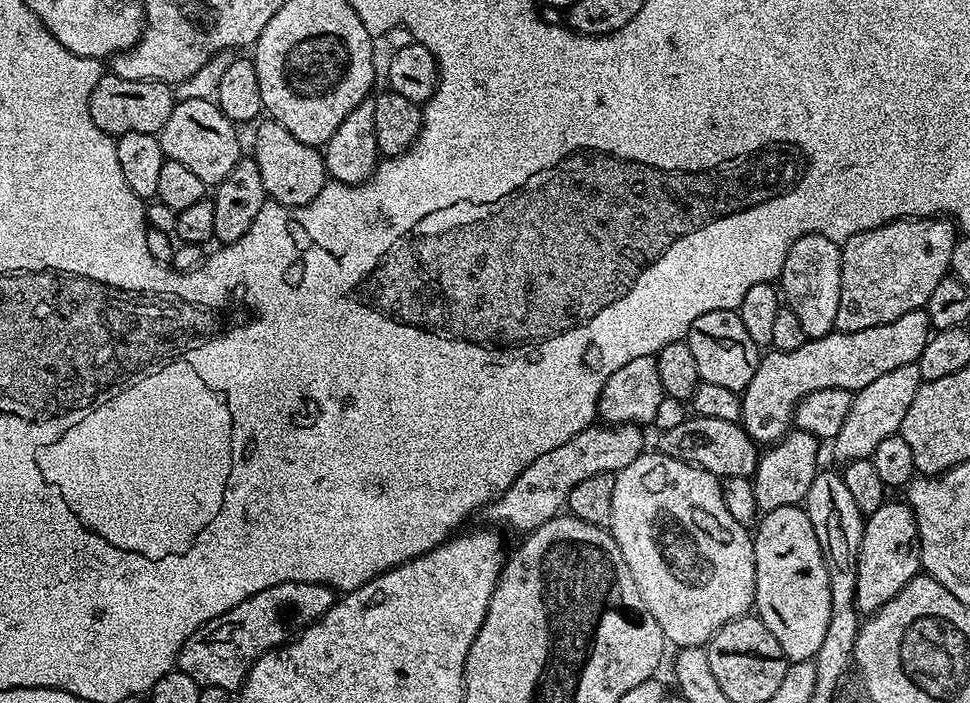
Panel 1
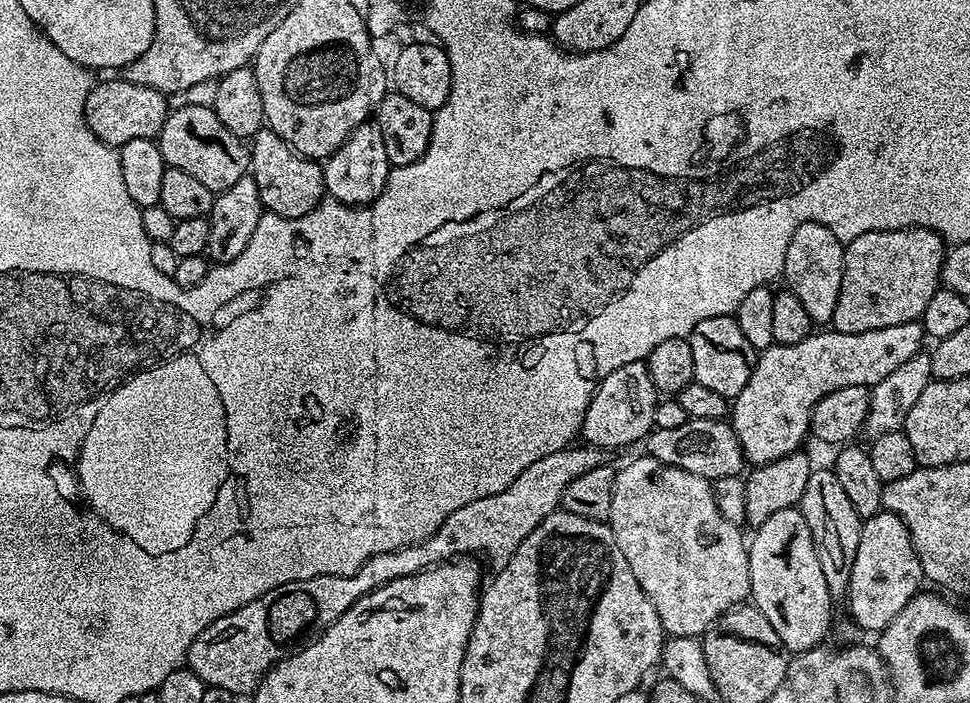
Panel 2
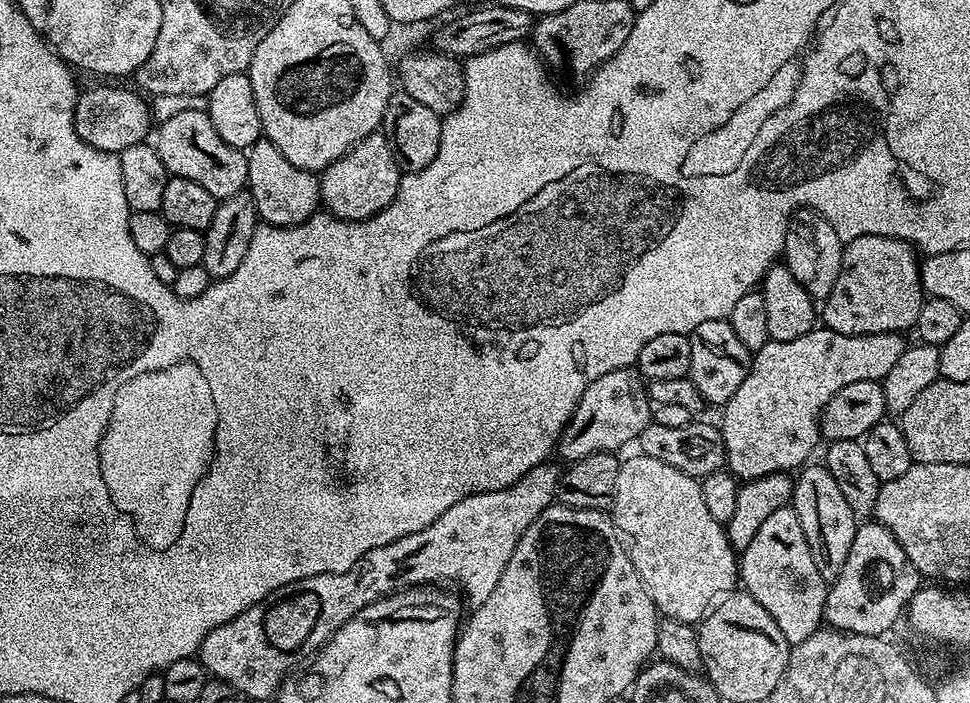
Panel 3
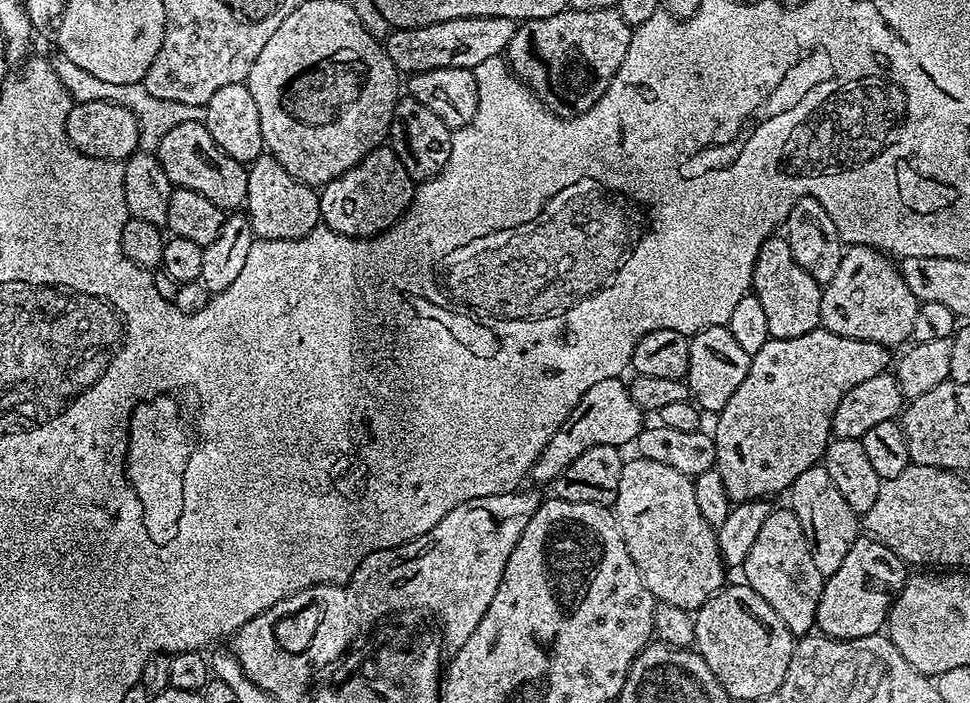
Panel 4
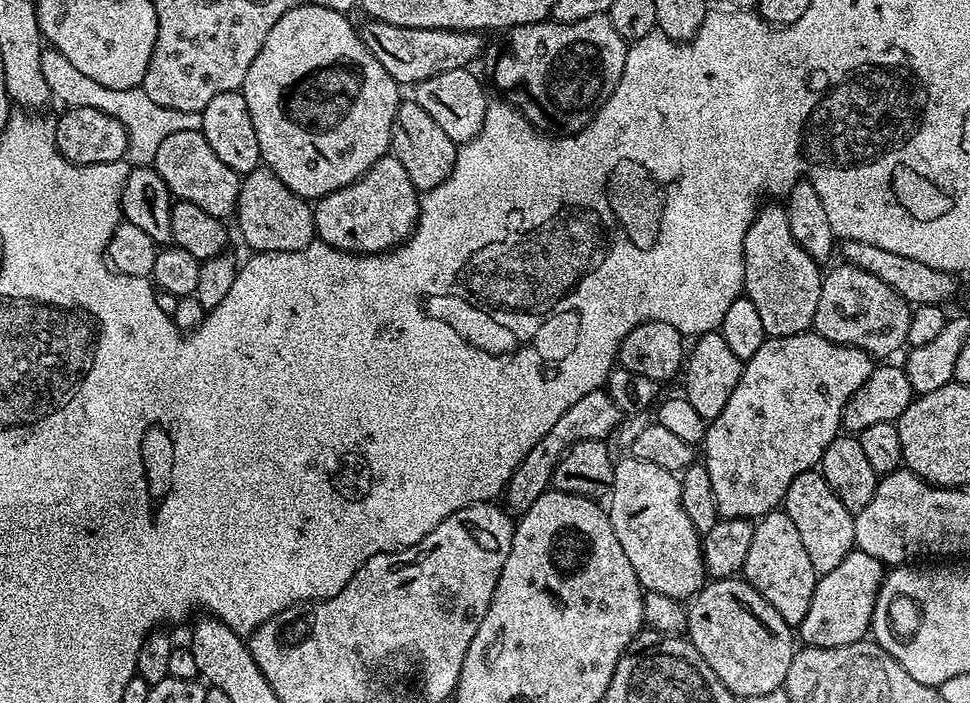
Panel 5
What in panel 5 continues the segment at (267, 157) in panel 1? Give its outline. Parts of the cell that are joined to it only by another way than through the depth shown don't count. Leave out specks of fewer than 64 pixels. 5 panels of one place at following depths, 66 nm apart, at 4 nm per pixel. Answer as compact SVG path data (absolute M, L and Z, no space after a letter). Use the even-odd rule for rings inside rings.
M258 167L240 181L234 221L240 227L240 236L257 252L301 252L317 239L313 205L294 194L270 169Z

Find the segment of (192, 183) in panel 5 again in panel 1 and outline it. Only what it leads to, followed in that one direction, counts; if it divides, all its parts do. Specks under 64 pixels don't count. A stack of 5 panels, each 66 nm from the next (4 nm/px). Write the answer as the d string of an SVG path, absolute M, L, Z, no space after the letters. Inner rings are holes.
M190 98L179 101L172 107L170 118L166 118L166 126L162 126L158 135L167 159L182 162L182 166L187 166L193 174L202 178L205 186L215 186L224 181L226 174L230 174L230 170L234 170L234 166L242 158L240 140L236 137L236 132L238 132L237 125L228 120L226 114L222 114L220 105L216 103L215 99Z

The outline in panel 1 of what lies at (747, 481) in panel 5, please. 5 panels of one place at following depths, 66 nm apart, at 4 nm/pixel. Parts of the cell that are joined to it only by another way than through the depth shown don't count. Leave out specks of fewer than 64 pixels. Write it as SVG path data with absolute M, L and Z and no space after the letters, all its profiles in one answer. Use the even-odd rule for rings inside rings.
M927 311L902 314L894 322L867 328L861 332L827 332L816 340L805 339L798 350L761 355L758 370L750 378L750 386L742 393L744 429L760 446L771 446L784 439L794 424L796 403L814 390L846 388L859 390L870 386L874 378L898 370L898 366L915 364L930 335Z

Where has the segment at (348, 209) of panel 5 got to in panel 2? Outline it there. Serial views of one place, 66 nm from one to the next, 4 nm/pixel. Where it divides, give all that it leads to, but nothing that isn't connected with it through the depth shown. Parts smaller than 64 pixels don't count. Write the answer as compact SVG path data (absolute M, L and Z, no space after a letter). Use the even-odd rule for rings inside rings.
M365 122L334 150L334 154L323 161L324 190L331 199L340 204L359 206L370 204L382 194L388 181L390 165L386 158L386 146L382 142L382 130L374 122Z

